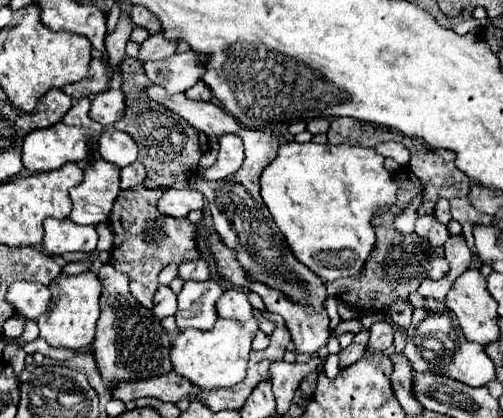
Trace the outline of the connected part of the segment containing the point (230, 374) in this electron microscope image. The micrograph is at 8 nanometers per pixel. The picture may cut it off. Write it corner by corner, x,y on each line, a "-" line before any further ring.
253,317
245,323
233,319
217,319
211,331
181,331
171,349
173,369
185,375
193,385
201,389
227,389
237,385
245,377
251,341
259,331
259,321

